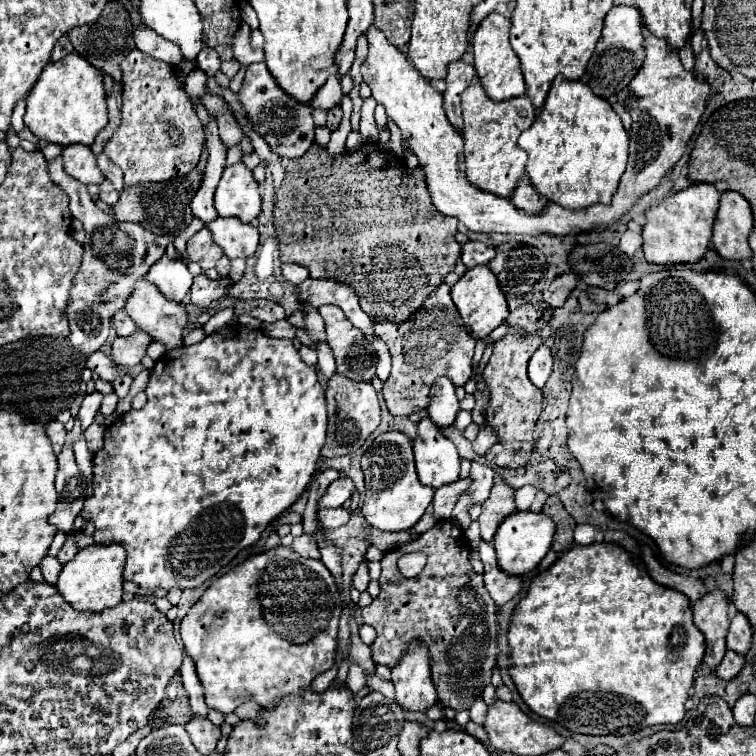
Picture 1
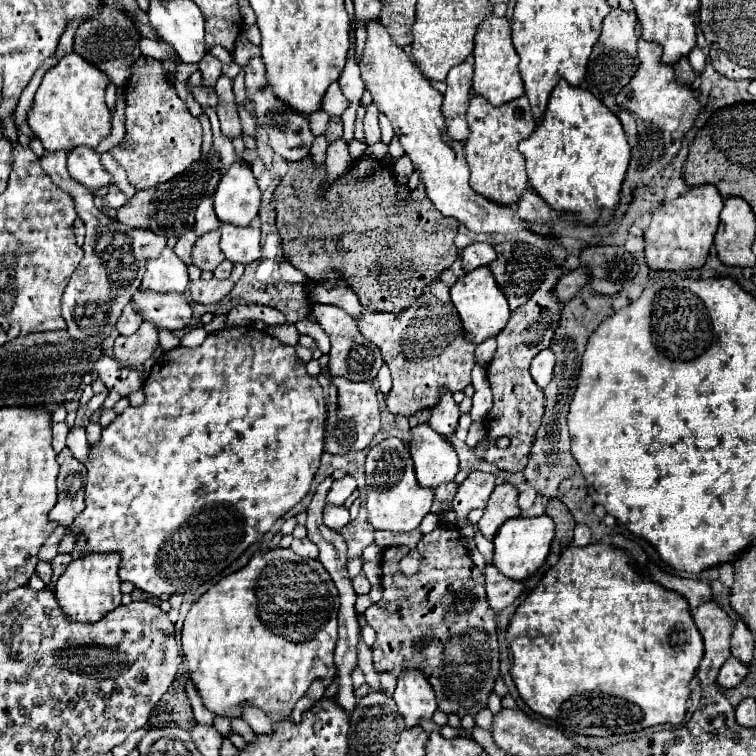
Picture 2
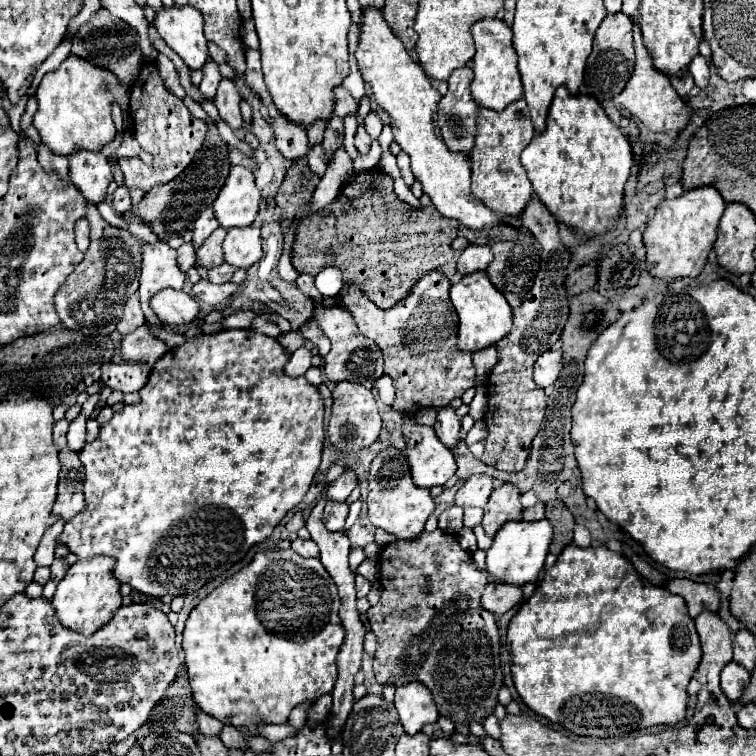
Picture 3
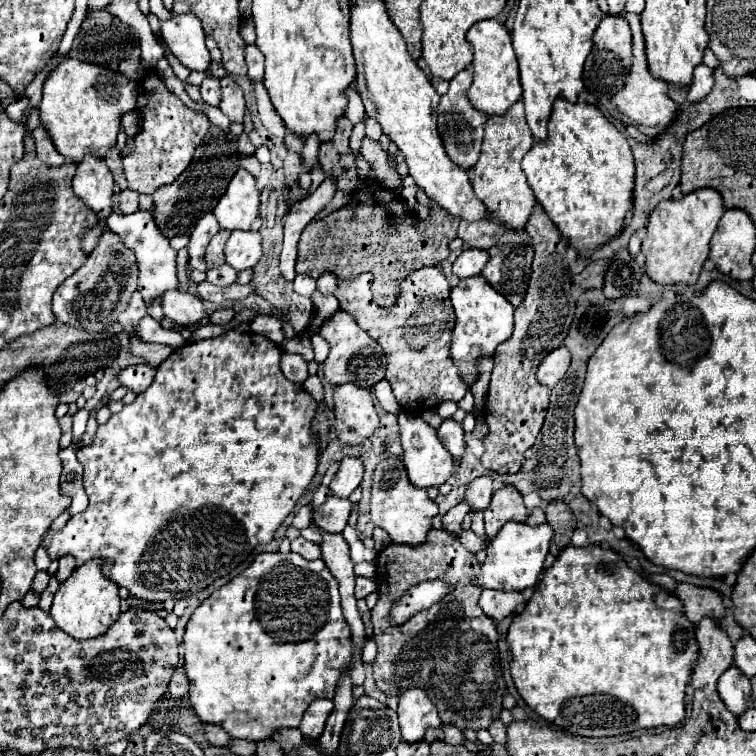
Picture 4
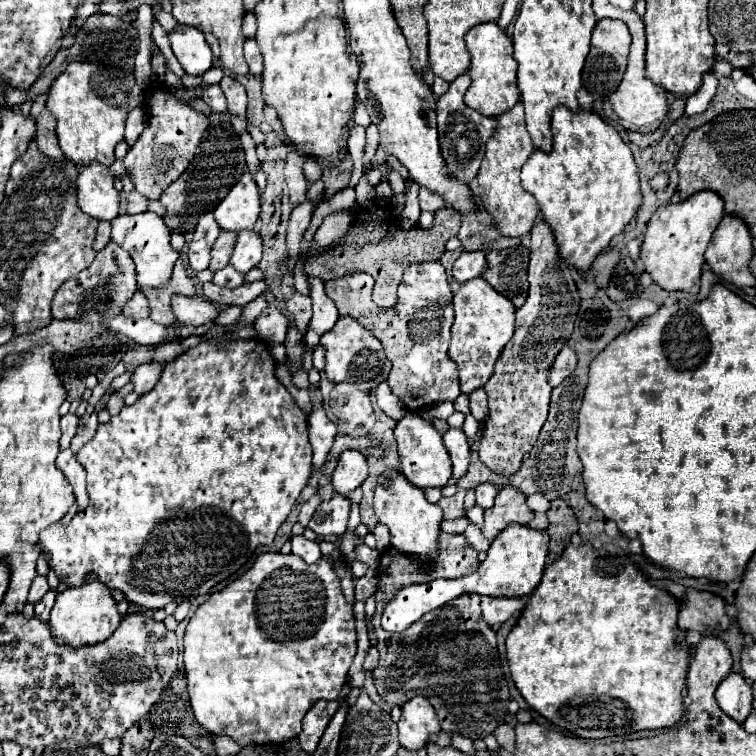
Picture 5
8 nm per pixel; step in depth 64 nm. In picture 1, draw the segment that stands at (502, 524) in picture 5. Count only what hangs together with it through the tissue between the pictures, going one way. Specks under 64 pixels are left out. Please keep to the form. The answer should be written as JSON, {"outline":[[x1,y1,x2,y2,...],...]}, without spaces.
{"outline":[[494,484,492,492,488,496,488,500,482,504,482,514,478,518,480,522,480,530,482,530,482,540,484,542,492,542,496,528,500,526,500,522,516,512,514,506,514,498,512,498,512,488,508,484]]}

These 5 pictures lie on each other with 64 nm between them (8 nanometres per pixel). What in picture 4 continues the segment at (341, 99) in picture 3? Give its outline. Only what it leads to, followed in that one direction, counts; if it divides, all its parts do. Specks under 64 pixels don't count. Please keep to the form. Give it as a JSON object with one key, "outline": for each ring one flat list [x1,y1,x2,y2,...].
{"outline":[[348,88,348,108,344,110,344,116,352,124,356,124,356,122,360,122,364,118,364,104,360,100,360,94,354,92,354,90,350,90,350,88]]}

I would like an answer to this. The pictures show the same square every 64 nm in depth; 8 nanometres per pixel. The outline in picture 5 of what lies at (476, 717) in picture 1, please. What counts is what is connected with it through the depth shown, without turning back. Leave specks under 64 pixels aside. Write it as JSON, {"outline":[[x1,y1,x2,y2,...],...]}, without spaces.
{"outline":[[500,724,492,734,494,734,494,738,498,740,498,744,500,744,504,750,514,752,514,750,512,750,512,748,514,748,514,730,512,730,512,726]]}

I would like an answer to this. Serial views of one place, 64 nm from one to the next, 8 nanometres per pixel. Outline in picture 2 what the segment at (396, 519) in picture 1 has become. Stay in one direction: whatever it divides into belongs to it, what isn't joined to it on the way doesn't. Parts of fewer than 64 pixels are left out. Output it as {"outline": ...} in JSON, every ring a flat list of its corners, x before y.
{"outline":[[386,438,380,444,372,446,366,456,366,510,368,522,376,530,390,530,390,532,410,532,420,526,422,518,430,512,434,490,420,488,414,464,408,446,400,438]]}

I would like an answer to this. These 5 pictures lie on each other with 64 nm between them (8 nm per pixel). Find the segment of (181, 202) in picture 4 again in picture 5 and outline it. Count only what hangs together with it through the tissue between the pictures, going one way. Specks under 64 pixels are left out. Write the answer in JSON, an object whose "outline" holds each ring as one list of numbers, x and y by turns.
{"outline":[[210,118,208,132,202,136,202,142,196,150,196,156,192,158,192,164,184,170,184,174,172,182,166,192,160,196,160,202,166,206,164,224,174,232,180,228,194,228,196,220,204,212,212,212,220,200,228,194,228,186,236,184,240,174,244,174,246,160,240,146,240,134,236,134,230,126,230,122,220,122,218,118]]}

